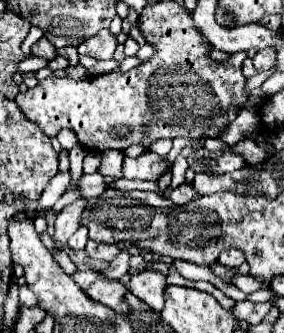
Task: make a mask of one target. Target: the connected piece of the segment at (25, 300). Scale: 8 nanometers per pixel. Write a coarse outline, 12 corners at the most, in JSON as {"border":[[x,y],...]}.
{"border":[[27,284],[19,288],[21,306],[39,306],[37,296]]}

